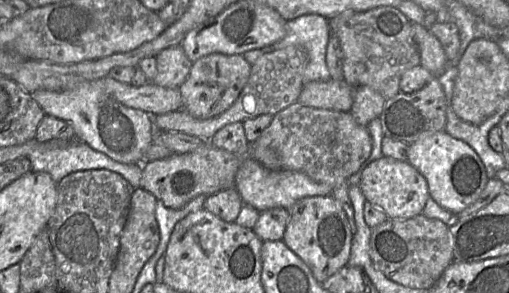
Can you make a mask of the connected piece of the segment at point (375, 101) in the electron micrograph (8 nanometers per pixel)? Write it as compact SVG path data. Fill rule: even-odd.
M367 86L355 87L350 113L359 125L367 127L372 120L379 118L385 103L386 99L375 90Z

